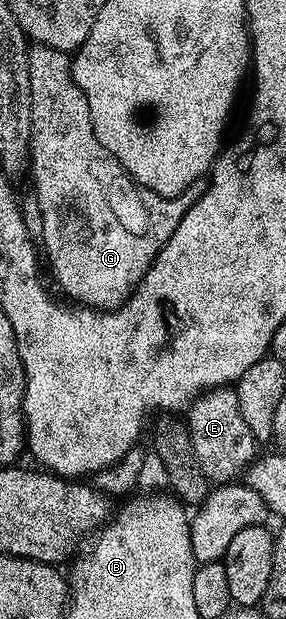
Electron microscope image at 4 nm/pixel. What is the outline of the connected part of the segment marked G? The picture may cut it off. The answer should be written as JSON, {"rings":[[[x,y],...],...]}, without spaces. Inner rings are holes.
{"rings":[[[50,46],[29,47],[29,71],[31,72],[31,178],[39,198],[39,217],[43,220],[43,252],[49,256],[57,282],[70,294],[74,303],[94,310],[116,310],[124,306],[133,295],[146,272],[153,267],[155,256],[167,244],[175,232],[179,220],[183,220],[191,204],[201,197],[203,190],[194,184],[178,198],[160,198],[154,190],[142,191],[141,187],[124,172],[115,171],[111,152],[99,144],[93,131],[91,112],[87,108],[87,96],[75,84],[71,58],[64,50]]]}

